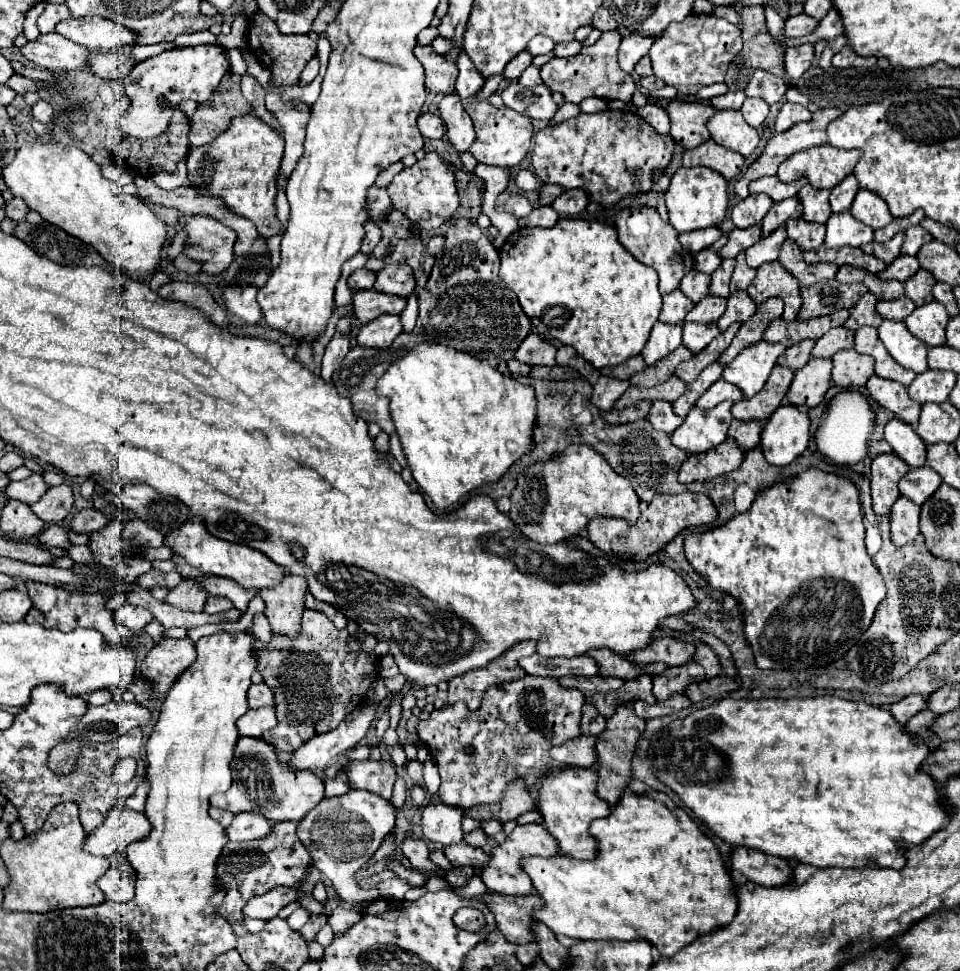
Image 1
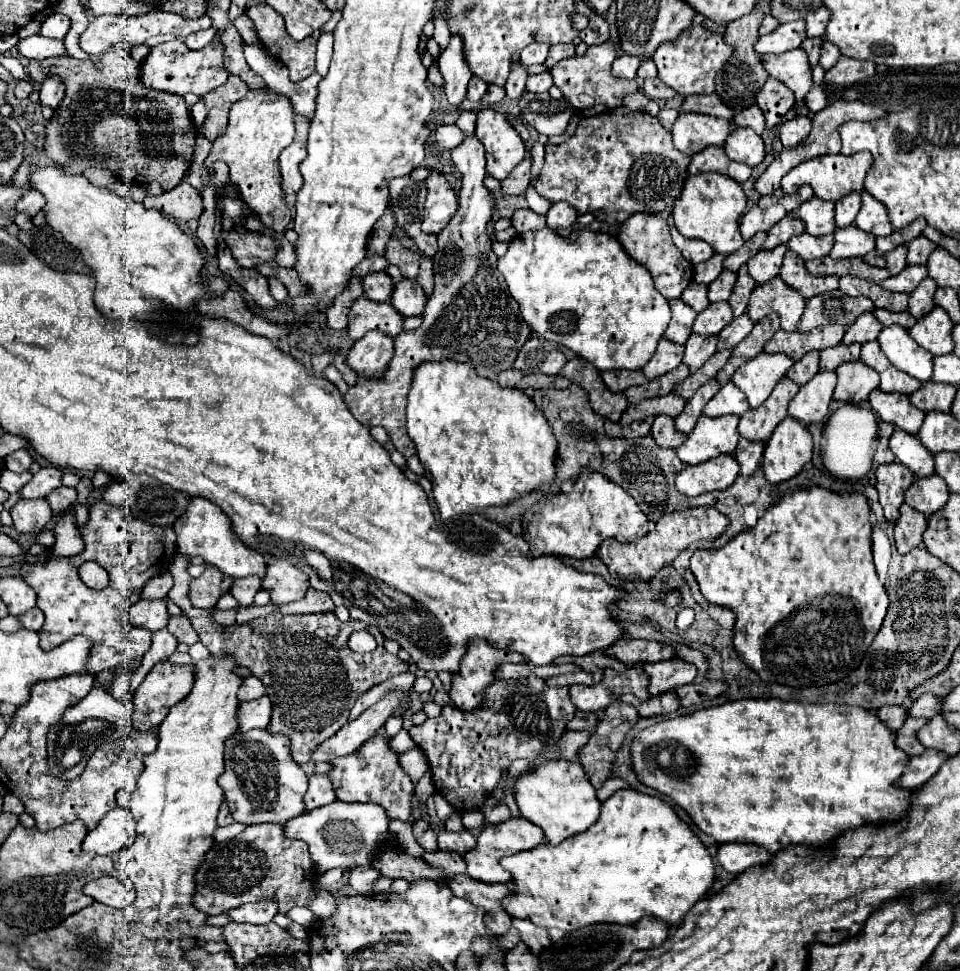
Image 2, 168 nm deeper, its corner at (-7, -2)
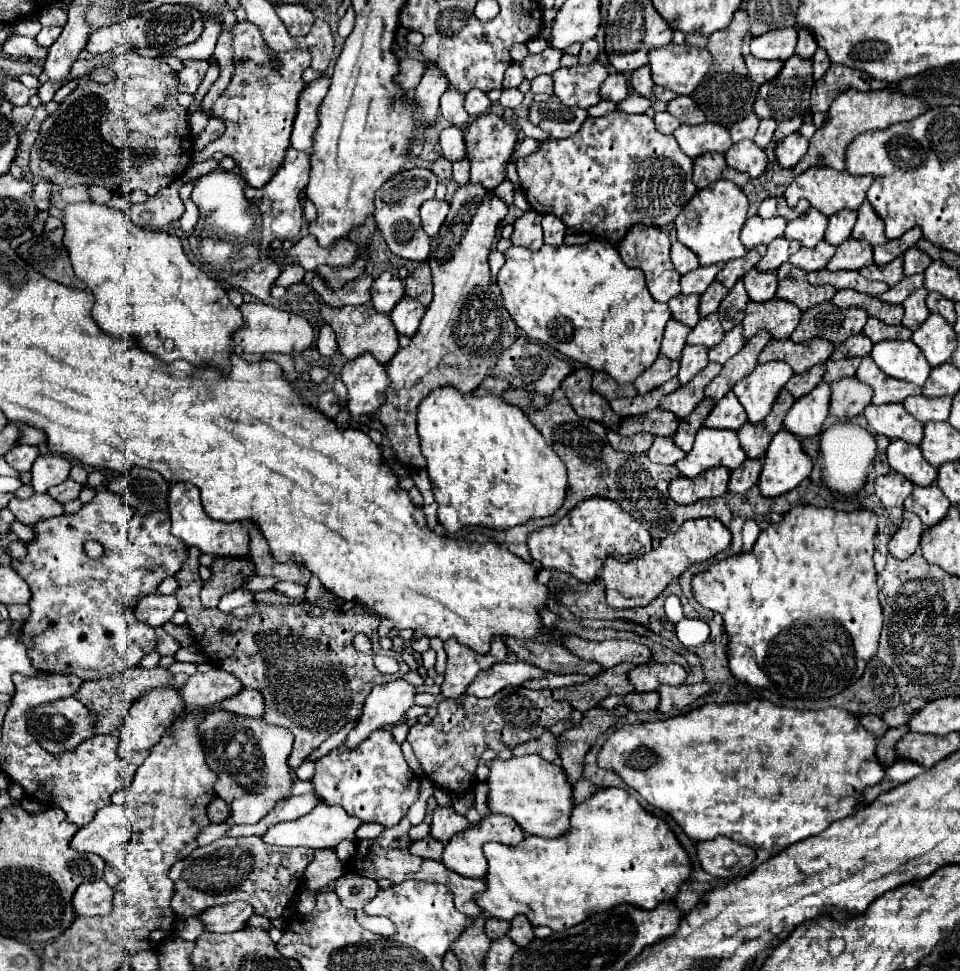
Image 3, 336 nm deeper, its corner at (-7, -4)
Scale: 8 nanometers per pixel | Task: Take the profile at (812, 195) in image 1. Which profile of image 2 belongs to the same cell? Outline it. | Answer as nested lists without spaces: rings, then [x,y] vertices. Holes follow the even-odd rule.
[[[811,197],[809,201],[801,203],[797,211],[791,213],[793,217],[801,219],[805,223],[805,231],[809,235],[821,237],[835,231],[835,203],[823,201],[819,197]]]

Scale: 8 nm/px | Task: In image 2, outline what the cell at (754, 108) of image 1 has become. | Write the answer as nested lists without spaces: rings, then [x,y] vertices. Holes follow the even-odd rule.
[[[751,105],[751,107],[743,109],[743,111],[739,111],[733,121],[735,121],[735,125],[751,127],[759,135],[765,131],[765,117],[763,117],[763,111],[757,105]]]

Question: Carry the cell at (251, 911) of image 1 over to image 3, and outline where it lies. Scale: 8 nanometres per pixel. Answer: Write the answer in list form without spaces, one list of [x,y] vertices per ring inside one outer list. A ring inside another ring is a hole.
[[[235,901],[231,905],[217,905],[215,909],[207,909],[207,913],[199,913],[197,919],[203,921],[205,931],[209,933],[233,933],[243,929],[245,921],[251,915],[253,915],[251,905]]]

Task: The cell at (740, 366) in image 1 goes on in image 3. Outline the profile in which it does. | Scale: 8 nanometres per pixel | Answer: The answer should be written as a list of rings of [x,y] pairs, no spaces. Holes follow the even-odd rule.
[[[769,361],[757,365],[751,375],[737,381],[733,393],[747,411],[747,419],[751,423],[761,423],[769,415],[779,391],[791,379],[791,375],[793,369],[787,363]]]

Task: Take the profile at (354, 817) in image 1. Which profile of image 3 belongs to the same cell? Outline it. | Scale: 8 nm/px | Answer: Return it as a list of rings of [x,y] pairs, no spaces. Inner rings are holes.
[[[319,803],[313,811],[305,813],[299,819],[293,821],[285,821],[285,823],[277,823],[273,827],[267,829],[265,835],[261,835],[261,839],[267,845],[281,845],[281,847],[311,847],[311,849],[333,849],[339,845],[339,841],[349,839],[355,841],[355,829],[361,825],[361,821],[357,817],[351,817],[345,813],[343,807],[339,805],[325,805]]]

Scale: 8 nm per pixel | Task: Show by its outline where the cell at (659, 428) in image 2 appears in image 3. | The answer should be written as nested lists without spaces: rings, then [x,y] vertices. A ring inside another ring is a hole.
[[[655,437],[653,447],[647,451],[649,461],[661,463],[661,465],[675,465],[685,457],[685,453],[673,443],[671,437]]]

